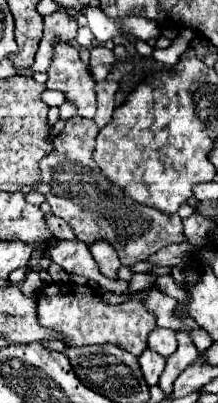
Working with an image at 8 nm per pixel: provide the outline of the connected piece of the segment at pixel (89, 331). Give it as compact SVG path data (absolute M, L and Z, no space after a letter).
M74 282L50 284L42 290L38 300L38 322L50 330L58 330L64 336L68 348L88 344L114 344L134 356L140 356L146 350L146 338L156 328L154 316L138 300L108 306L100 300L100 296L96 296L94 290Z

